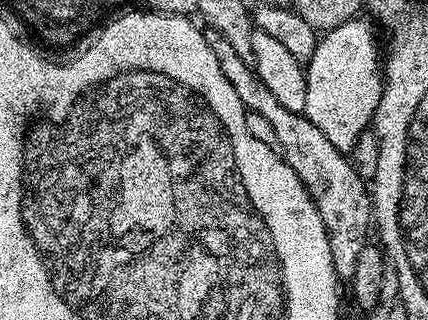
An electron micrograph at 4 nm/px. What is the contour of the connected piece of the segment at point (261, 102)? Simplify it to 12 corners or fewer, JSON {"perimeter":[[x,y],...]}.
{"perimeter":[[205,32],[246,110],[263,114],[280,155],[327,230],[338,281],[352,281],[375,220],[371,192],[318,121],[287,110]]}

